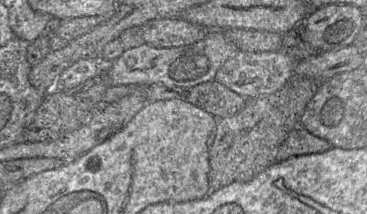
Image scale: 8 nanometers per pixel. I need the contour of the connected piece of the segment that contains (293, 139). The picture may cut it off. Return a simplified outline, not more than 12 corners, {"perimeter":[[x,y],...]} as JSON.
{"perimeter":[[298,123],[279,147],[275,163],[322,153],[332,145]]}

